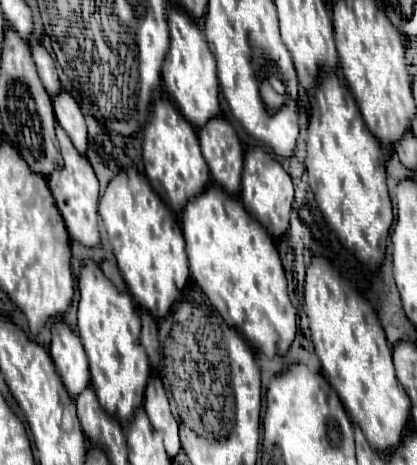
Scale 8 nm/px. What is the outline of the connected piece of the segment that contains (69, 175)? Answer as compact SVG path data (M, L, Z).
M57 125L57 139L63 155L63 169L57 171L55 177L49 177L49 189L55 197L57 209L67 225L67 231L73 241L83 243L87 247L97 247L101 243L101 233L99 233L99 181L95 177L95 171L91 163L87 161L85 155L81 155L69 135L65 135L65 129Z

